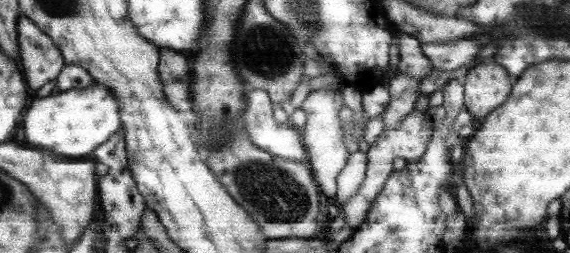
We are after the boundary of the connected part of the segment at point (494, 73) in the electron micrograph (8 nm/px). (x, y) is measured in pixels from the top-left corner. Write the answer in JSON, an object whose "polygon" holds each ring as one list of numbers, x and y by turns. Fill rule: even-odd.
{"polygon":[[490,60,476,64,466,73,463,81,464,109,471,114,476,126,508,100,512,90,507,75,504,67]]}

